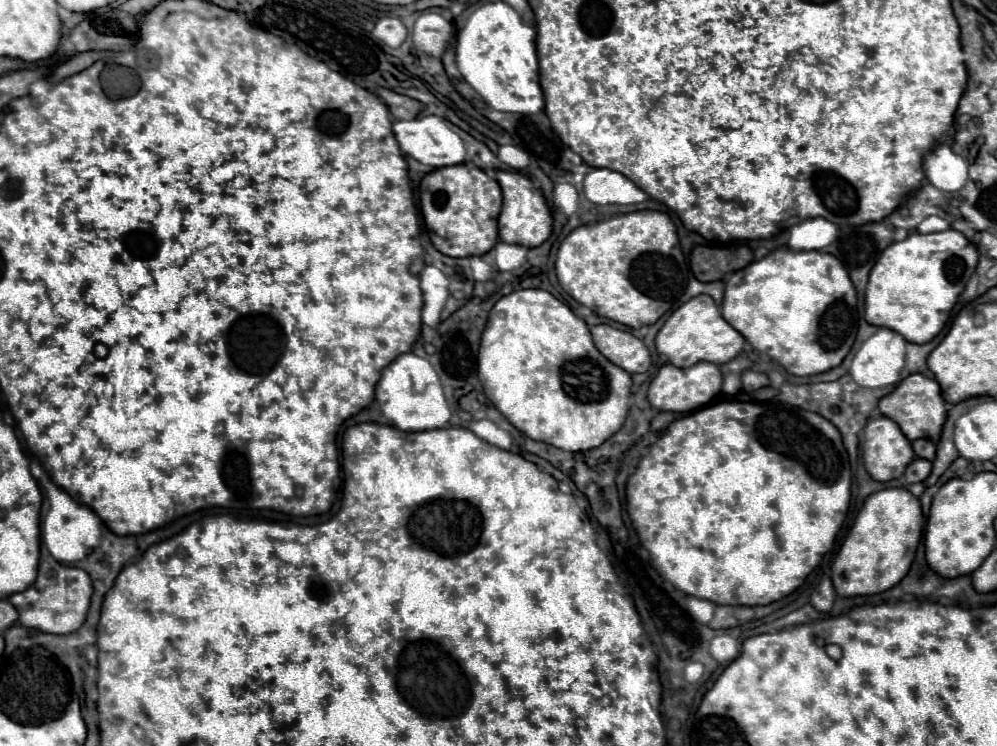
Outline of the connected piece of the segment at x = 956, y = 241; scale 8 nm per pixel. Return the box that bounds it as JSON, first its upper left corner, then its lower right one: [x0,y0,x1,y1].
[865,229,979,345]

